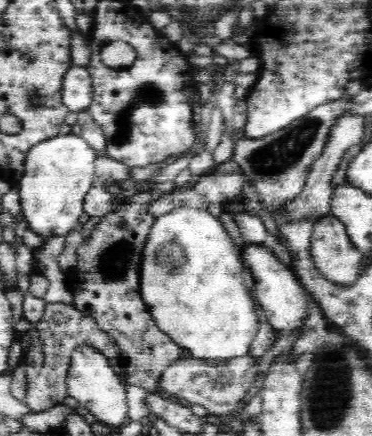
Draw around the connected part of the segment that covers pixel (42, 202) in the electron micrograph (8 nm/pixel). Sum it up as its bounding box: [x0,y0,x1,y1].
[17,133,96,238]

